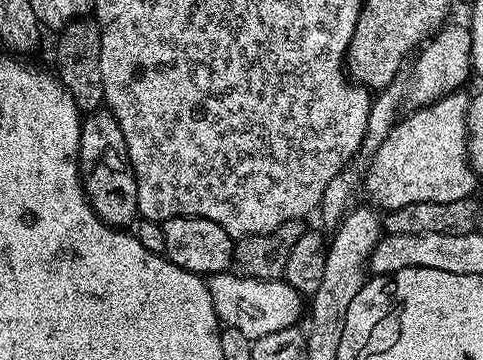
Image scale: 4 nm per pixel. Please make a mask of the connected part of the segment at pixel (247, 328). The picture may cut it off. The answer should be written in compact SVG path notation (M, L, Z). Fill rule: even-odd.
M235 271L227 273L213 273L207 278L210 299L214 303L216 318L221 326L242 331L252 342L262 335L274 335L274 331L293 328L300 317L300 312L305 312L306 305L302 302L302 295L294 291L287 281L277 279L263 281L253 277L241 277Z

